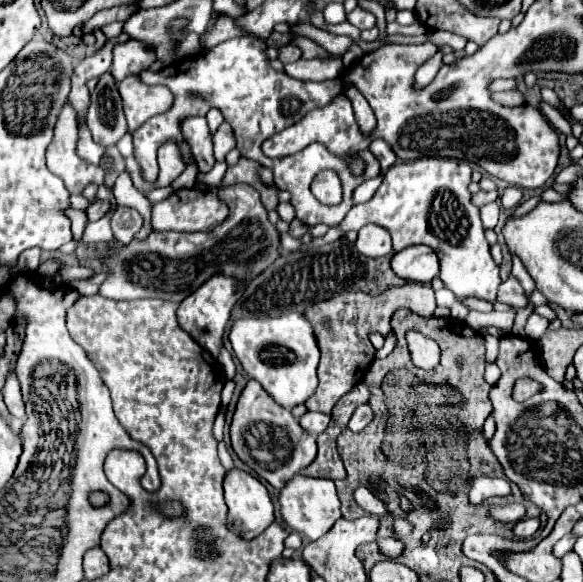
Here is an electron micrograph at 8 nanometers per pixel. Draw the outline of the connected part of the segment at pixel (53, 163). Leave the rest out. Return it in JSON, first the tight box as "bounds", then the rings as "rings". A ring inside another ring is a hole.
{"bounds":[46,102,104,194],"rings":[[[68,102],[58,114],[54,138],[46,150],[46,164],[50,172],[64,180],[68,192],[72,194],[80,194],[88,186],[88,178],[104,178],[104,170],[100,170],[100,166],[90,164],[78,156],[76,142],[76,111]]]}

